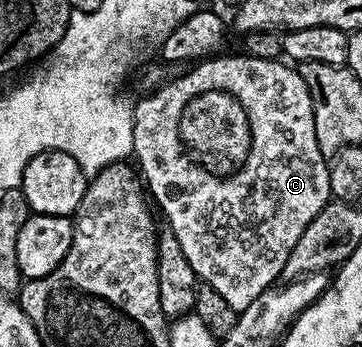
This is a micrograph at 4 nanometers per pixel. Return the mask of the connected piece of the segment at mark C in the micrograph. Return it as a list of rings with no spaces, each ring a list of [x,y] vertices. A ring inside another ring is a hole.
[[[214,55],[209,59],[199,60],[193,67],[187,68],[190,70],[183,77],[178,77],[175,81],[167,80],[151,92],[154,93],[151,97],[146,97],[142,102],[134,105],[133,156],[138,157],[139,166],[137,165],[137,168],[144,178],[145,188],[153,204],[155,206],[158,204],[162,208],[162,213],[166,216],[165,224],[176,235],[180,248],[184,250],[184,259],[192,263],[192,271],[198,277],[199,282],[220,291],[228,307],[241,311],[281,278],[284,263],[288,263],[288,255],[292,255],[292,247],[296,247],[300,235],[304,235],[304,227],[308,227],[308,223],[316,219],[318,212],[326,206],[326,202],[331,200],[332,196],[329,187],[328,161],[323,157],[316,143],[312,99],[308,95],[308,87],[297,68],[289,64],[282,65],[281,60],[269,61],[245,55],[222,56]]]

